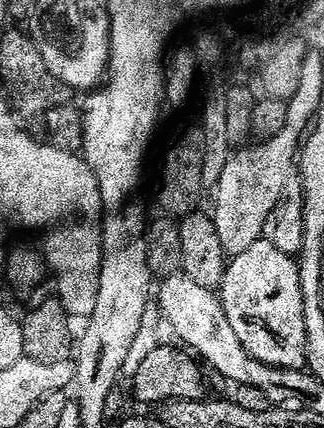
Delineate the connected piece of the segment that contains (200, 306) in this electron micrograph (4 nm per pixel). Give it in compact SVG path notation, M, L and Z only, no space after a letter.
M169 273L161 280L162 284L157 285L156 296L158 292L158 306L166 318L171 330L175 336L185 344L187 349L190 349L203 363L205 361L220 375L230 380L233 385L242 384L256 386L269 398L273 405L280 404L286 412L299 411L304 406L303 395L298 393L298 388L289 388L284 386L285 380L282 380L282 370L272 368L270 365L261 363L259 360L253 359L248 356L243 348L243 344L233 333L232 326L228 323L227 315L224 314L222 301L217 296L217 293L211 288L204 288L200 284L194 282L192 278L188 277L185 273Z

